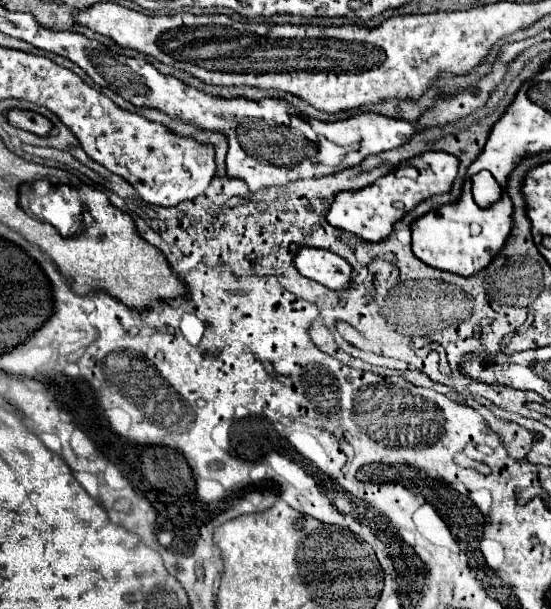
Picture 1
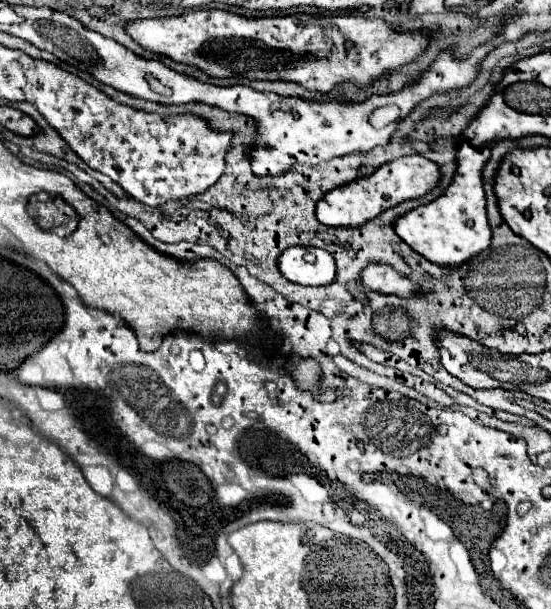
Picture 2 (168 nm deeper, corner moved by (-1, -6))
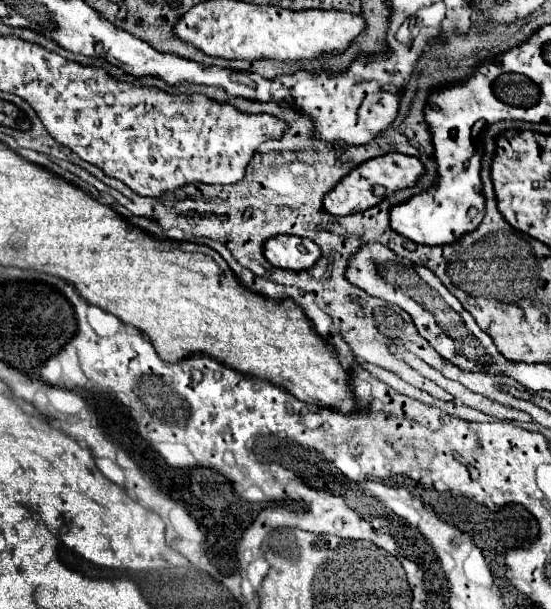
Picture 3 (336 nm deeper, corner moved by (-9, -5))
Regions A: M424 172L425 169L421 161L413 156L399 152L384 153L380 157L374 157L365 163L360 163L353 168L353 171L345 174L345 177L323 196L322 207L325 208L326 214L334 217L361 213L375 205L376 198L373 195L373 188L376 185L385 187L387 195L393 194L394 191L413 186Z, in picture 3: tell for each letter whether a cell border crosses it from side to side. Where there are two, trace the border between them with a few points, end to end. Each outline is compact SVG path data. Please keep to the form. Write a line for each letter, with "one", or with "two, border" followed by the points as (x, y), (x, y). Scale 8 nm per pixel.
A: one

